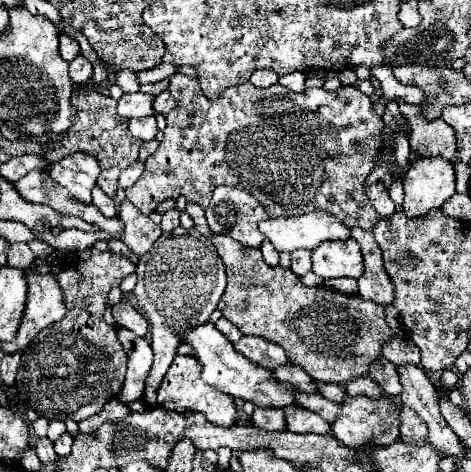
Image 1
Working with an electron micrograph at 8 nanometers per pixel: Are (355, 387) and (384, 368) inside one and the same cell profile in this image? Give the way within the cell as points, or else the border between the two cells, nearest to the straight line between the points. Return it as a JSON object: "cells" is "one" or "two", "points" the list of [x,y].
{"cells":"two","points":[[369,375],[380,386],[380,389],[382,389],[384,394]]}

